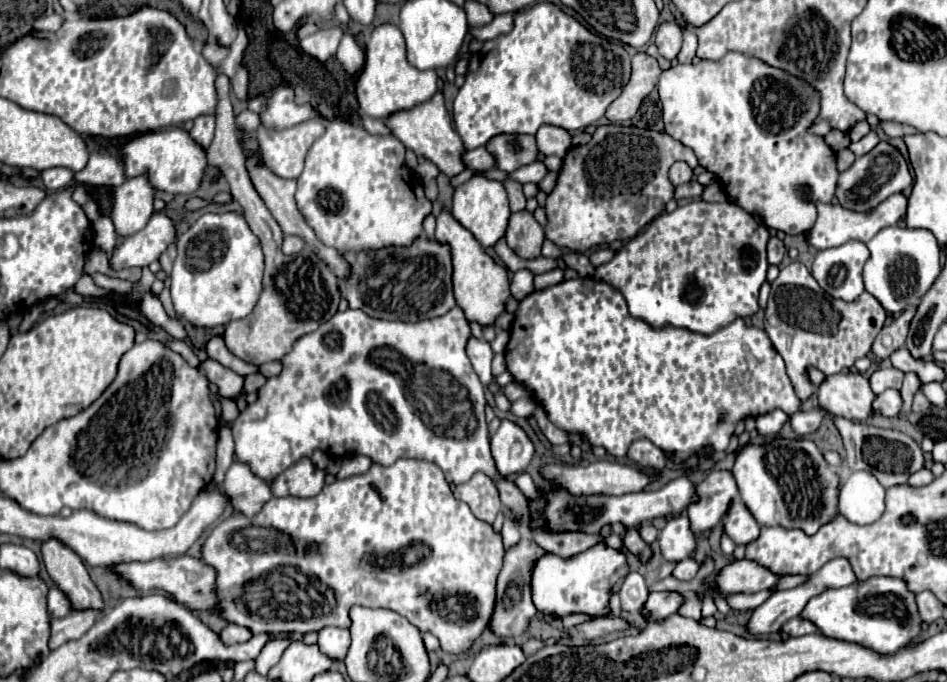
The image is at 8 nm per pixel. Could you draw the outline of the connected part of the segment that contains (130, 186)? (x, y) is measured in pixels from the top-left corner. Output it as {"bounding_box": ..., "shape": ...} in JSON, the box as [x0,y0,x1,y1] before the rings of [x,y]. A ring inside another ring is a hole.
{"bounding_box":[112,177,154,237],"shape":[[[146,177],[126,179],[114,189],[112,221],[120,237],[130,237],[146,227],[154,213],[154,187]]]}

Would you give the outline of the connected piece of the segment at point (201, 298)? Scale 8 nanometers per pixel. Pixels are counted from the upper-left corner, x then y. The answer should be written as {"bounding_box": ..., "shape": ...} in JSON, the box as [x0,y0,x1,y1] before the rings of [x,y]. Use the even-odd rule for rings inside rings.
{"bounding_box":[170,211,264,327],"shape":[[[238,211],[204,213],[186,233],[178,237],[176,249],[178,249],[178,257],[170,273],[172,279],[170,291],[172,291],[174,309],[182,319],[200,327],[216,327],[216,325],[226,325],[232,319],[242,319],[254,309],[262,287],[264,253],[262,253],[260,239],[246,225],[242,213]]]}

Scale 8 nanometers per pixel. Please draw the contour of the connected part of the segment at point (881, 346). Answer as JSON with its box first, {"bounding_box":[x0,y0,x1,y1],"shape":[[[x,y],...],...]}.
{"bounding_box":[872,307,916,361],"shape":[[[910,307],[910,309],[902,311],[900,317],[886,323],[886,327],[878,333],[878,337],[872,345],[872,353],[874,353],[876,361],[886,359],[892,351],[896,351],[904,345],[906,335],[908,335],[908,327],[910,327],[910,321],[914,315],[916,315],[916,307]]]}

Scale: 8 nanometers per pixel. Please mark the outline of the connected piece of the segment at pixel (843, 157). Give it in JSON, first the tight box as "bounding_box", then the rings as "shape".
{"bounding_box":[836,149,854,171],"shape":[[[842,149],[836,153],[836,159],[838,159],[838,171],[846,171],[852,163],[854,163],[854,153],[850,149]]]}

